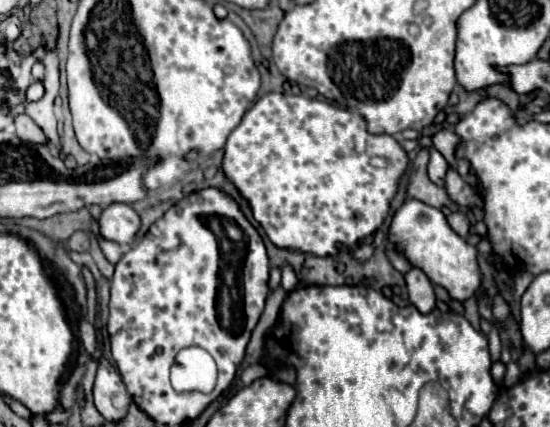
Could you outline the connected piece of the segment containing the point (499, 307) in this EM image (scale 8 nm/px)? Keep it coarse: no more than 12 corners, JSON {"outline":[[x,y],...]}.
{"outline":[[501,296],[493,300],[493,316],[503,324],[510,306]]}

